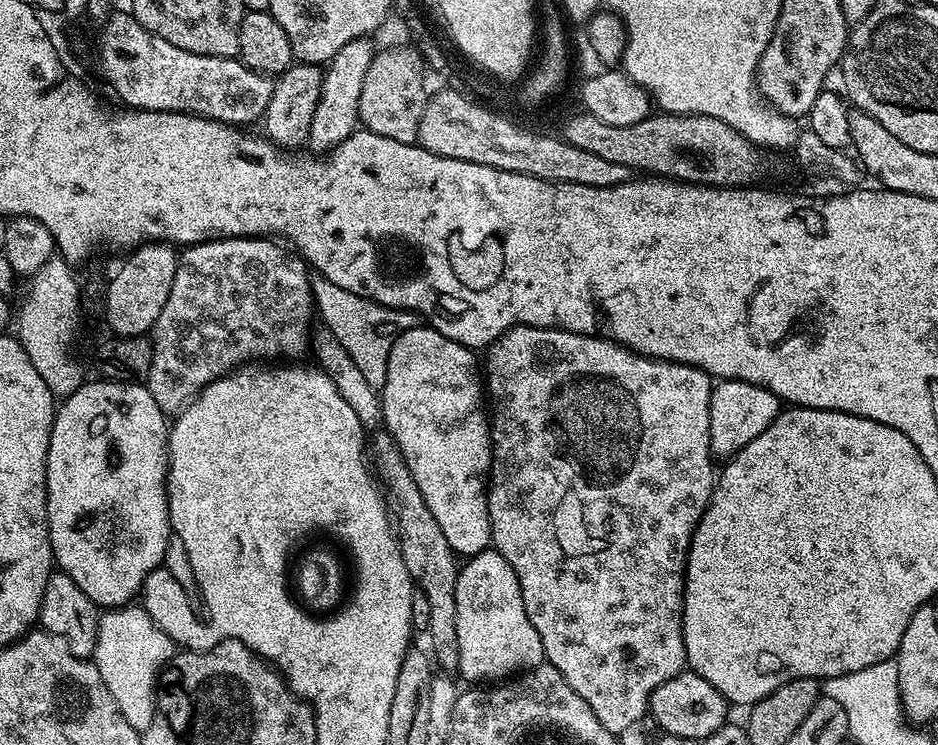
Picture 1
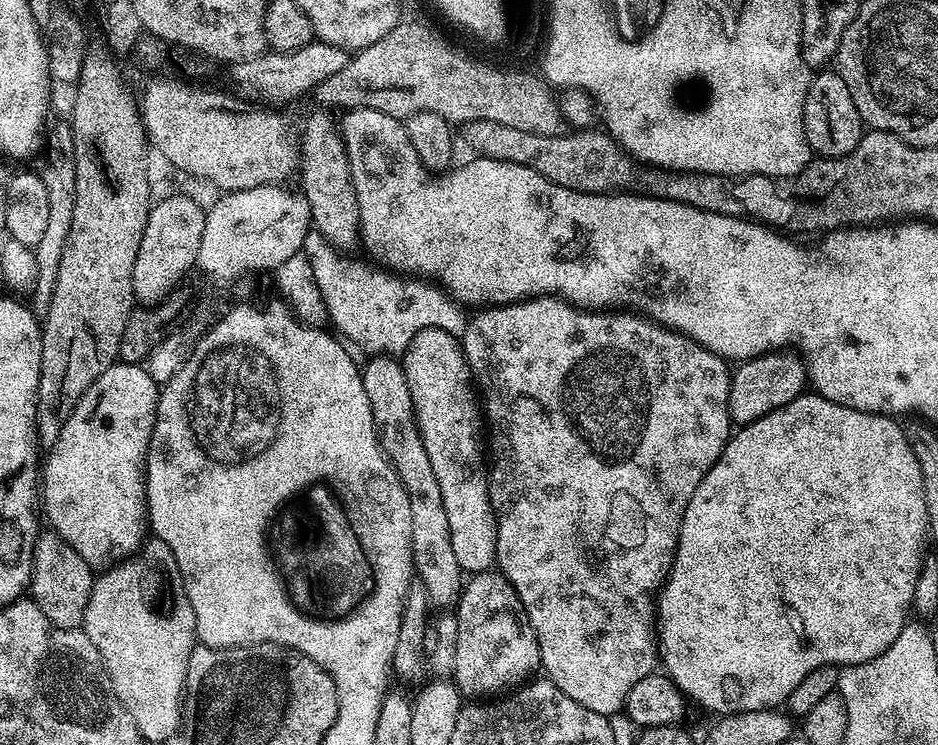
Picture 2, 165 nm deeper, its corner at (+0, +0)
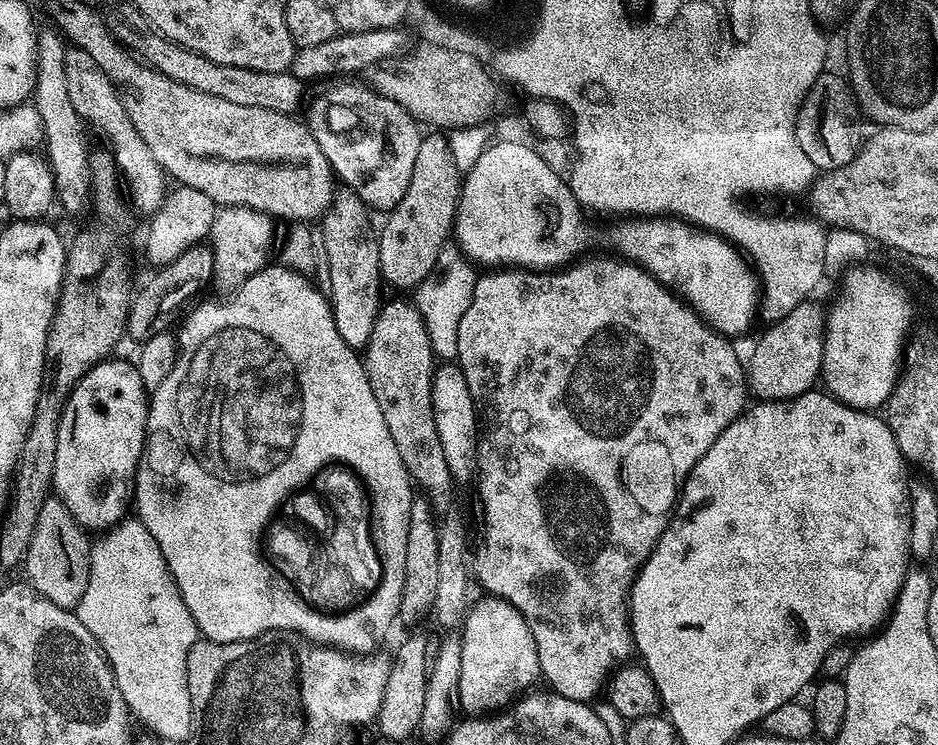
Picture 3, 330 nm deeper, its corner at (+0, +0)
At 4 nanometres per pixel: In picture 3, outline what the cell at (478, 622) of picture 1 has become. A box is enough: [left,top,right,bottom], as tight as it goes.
[456,595,541,718]

